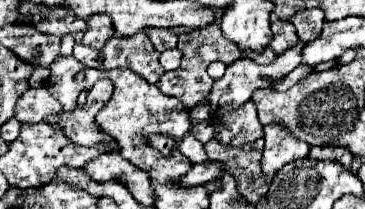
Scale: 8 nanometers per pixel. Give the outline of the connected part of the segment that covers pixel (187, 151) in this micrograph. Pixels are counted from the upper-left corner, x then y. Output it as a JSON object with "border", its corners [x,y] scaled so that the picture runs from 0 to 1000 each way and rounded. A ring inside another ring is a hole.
{"border":[[[518,622],[518,641],[507,651],[507,670],[490,689],[490,727],[496,727],[501,746],[512,746],[529,785],[551,785],[551,775],[567,775],[567,766],[573,766],[567,737],[562,737],[562,718],[556,718],[556,689],[523,641],[523,622]]]}

